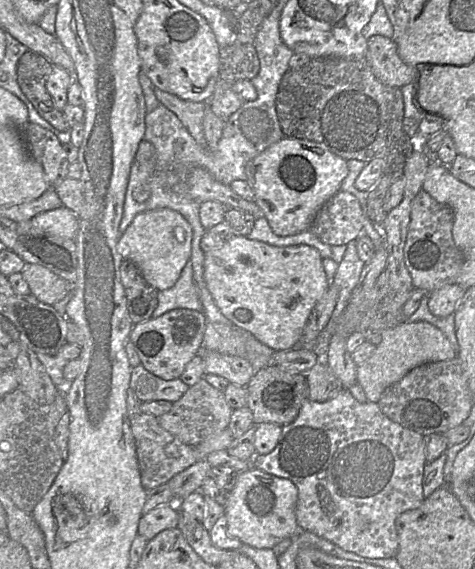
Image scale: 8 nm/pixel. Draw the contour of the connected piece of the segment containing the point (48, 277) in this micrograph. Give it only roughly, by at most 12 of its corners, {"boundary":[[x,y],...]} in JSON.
{"boundary":[[39,264],[22,275],[31,294],[49,305],[72,285]]}

